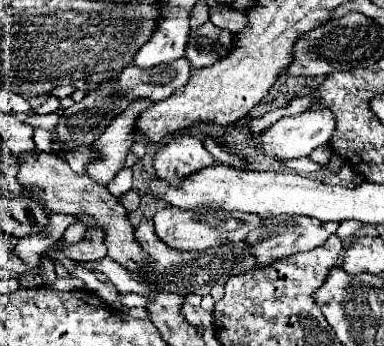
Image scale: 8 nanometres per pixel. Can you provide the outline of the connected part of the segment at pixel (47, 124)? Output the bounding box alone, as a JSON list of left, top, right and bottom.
[25,110,63,132]

